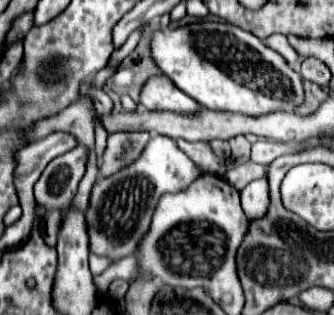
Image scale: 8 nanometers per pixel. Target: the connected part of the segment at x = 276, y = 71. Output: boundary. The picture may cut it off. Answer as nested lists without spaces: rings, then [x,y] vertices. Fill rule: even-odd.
[[[194,22],[174,30],[160,30],[152,36],[152,56],[158,68],[188,96],[196,98],[200,106],[208,110],[224,110],[224,112],[238,112],[244,116],[264,116],[266,112],[296,112],[304,104],[304,86],[302,76],[294,72],[288,62],[274,52],[272,48],[264,46],[260,38],[252,32],[240,30],[232,24],[222,22]]]

